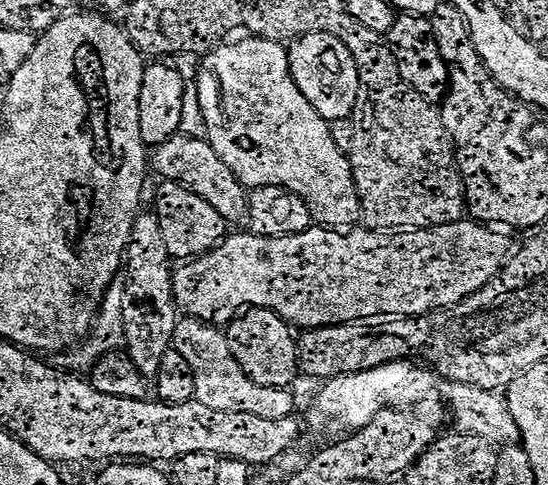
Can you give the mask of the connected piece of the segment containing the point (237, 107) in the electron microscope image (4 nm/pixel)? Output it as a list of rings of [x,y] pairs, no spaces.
[[[244,44],[241,46],[226,46],[223,50],[216,50],[214,54],[206,59],[207,62],[198,71],[199,79],[199,95],[201,96],[201,112],[203,119],[207,125],[206,141],[217,152],[217,156],[221,156],[221,160],[225,164],[229,164],[229,168],[239,177],[240,182],[248,188],[254,186],[263,186],[259,188],[278,188],[280,191],[295,194],[301,198],[301,192],[313,184],[317,186],[317,182],[321,178],[331,178],[333,176],[333,168],[337,168],[335,164],[335,154],[341,149],[340,143],[335,142],[335,138],[331,135],[332,127],[320,116],[315,109],[311,107],[309,102],[305,100],[303,93],[297,88],[297,84],[291,75],[291,65],[287,59],[288,51],[279,44]]]

